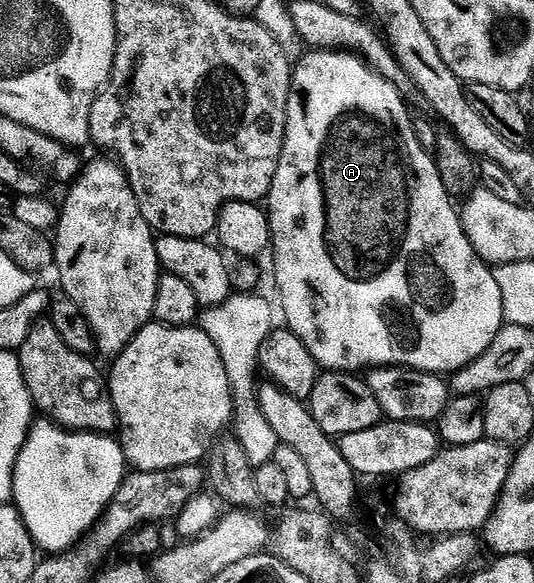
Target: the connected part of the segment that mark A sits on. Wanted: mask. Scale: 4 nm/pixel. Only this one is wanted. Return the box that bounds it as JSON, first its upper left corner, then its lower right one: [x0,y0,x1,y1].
[267,52,505,376]

